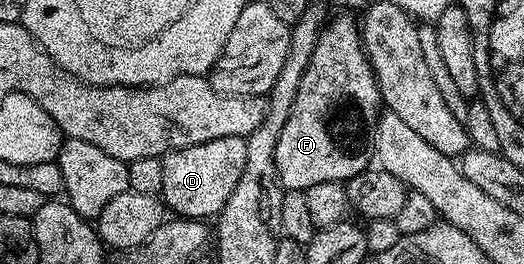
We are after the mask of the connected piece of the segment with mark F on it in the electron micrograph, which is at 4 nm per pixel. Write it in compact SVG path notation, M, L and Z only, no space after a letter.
M339 16L335 21L328 23L319 34L319 41L313 50L313 58L309 58L309 66L301 78L301 86L297 98L293 102L293 110L281 130L281 138L277 138L275 151L275 169L279 175L279 182L288 192L301 192L309 186L317 186L317 182L346 182L361 174L373 164L373 137L377 132L377 125L381 115L381 97L379 83L375 80L375 71L371 68L371 61L367 59L367 51L363 48L363 33L360 25L351 16Z

